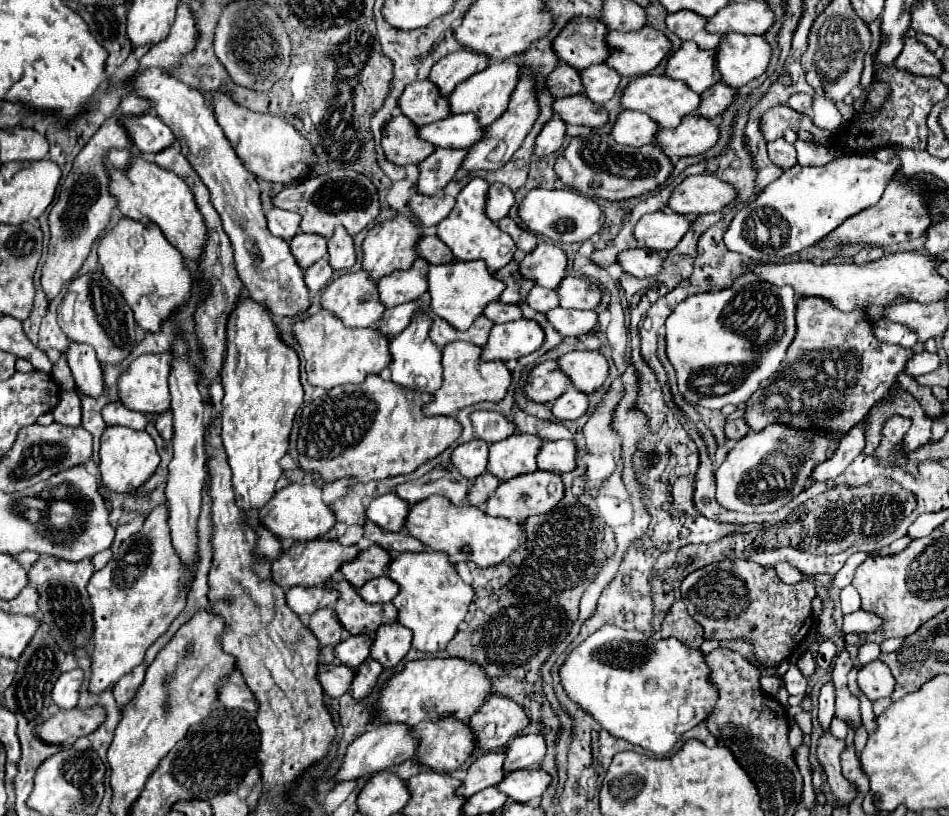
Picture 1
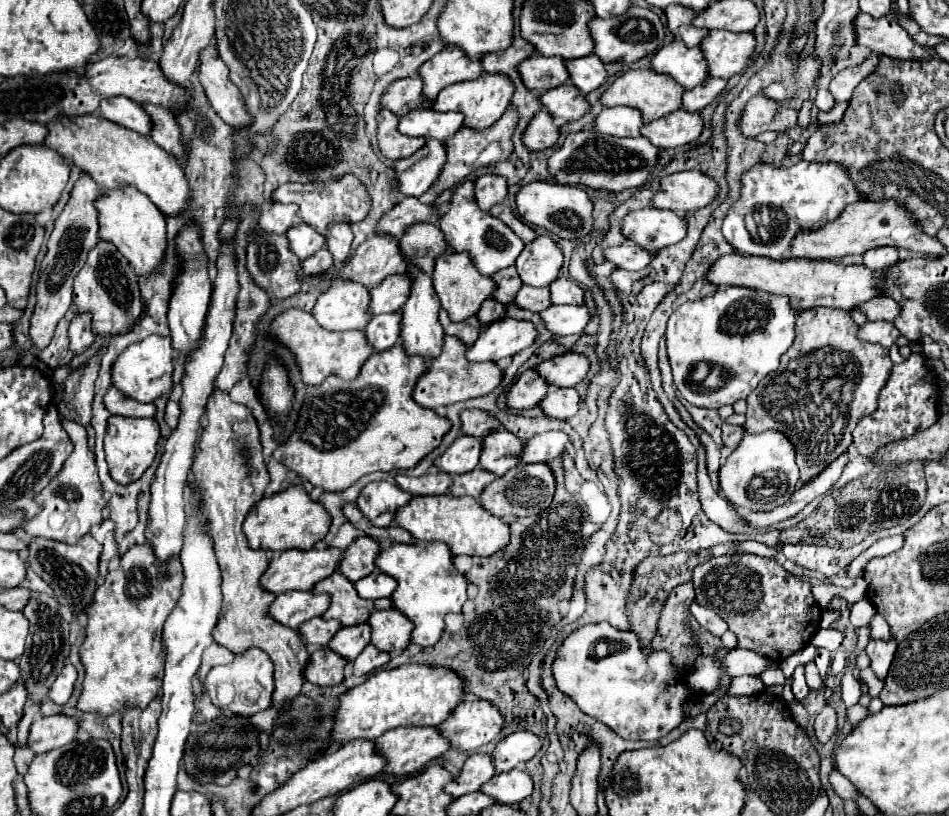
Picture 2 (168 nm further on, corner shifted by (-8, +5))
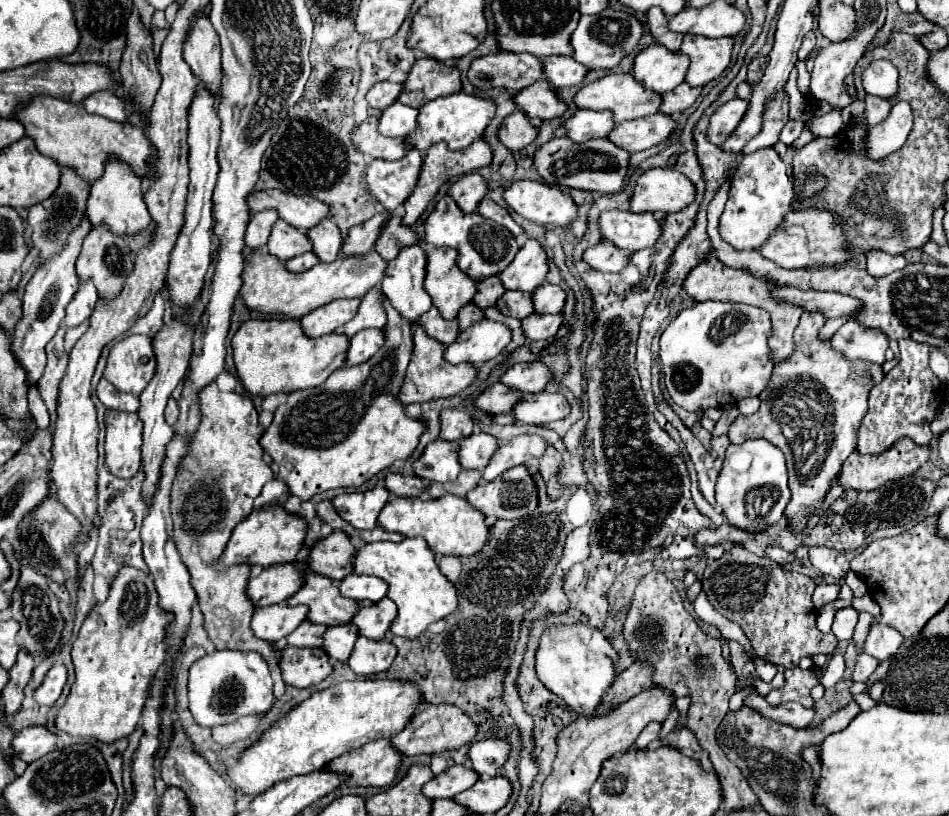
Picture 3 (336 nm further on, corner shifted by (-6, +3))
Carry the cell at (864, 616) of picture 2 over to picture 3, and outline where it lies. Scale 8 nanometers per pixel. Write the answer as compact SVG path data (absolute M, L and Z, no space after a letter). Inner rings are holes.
M852 606L838 610L836 616L834 616L832 634L838 640L850 640L852 632L854 632L854 626L856 626L856 618L858 618L858 610L854 610Z

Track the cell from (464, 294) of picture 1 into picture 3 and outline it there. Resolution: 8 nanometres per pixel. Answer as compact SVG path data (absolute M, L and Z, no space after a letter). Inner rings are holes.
M436 248L426 254L424 290L444 320L454 320L456 310L468 304L476 294L476 282L456 266L456 250Z

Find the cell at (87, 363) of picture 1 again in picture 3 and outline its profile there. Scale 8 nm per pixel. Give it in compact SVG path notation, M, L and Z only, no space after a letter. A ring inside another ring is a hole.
M92 280L80 282L78 292L74 294L72 302L66 308L64 324L66 326L78 326L78 324L82 324L82 320L88 320L90 314L92 314L92 310L94 310L96 300L98 300L98 290L92 284Z

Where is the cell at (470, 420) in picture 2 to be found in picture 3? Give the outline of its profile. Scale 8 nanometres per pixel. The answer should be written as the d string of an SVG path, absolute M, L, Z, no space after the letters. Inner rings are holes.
M444 408L440 412L440 438L450 442L460 442L468 434L472 434L474 422L468 412L458 408Z

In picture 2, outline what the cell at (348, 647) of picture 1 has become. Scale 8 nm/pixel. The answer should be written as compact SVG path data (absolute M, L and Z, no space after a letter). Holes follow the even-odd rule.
M356 624L350 628L342 628L336 632L336 636L330 640L328 646L346 660L356 660L358 654L370 644L370 634L372 634L370 624Z

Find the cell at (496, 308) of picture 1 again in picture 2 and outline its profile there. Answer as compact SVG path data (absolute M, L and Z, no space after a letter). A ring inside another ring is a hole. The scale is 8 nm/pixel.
M486 300L484 304L482 304L482 308L478 310L478 318L482 320L482 324L492 324L494 320L500 320L500 318L504 318L506 314L506 306L504 304L500 304L498 300Z

